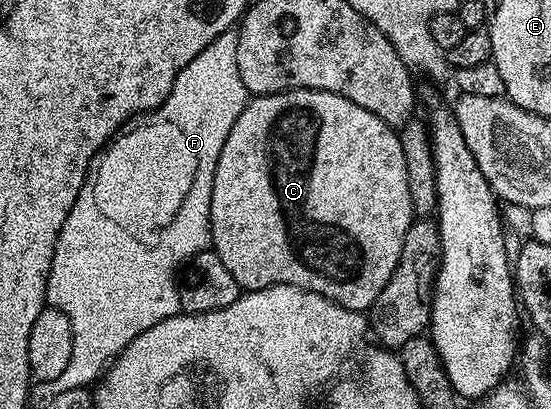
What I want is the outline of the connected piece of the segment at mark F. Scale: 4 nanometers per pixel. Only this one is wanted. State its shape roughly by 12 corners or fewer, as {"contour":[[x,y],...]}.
{"contour":[[221,32],[87,170],[46,305],[55,386],[180,313],[249,95]]}

